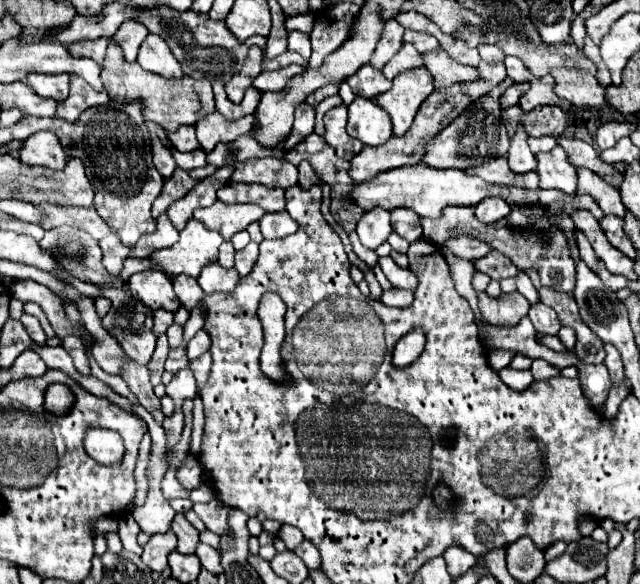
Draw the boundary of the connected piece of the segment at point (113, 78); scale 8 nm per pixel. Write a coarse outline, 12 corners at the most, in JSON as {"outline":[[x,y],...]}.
{"outline":[[109,40],[101,80],[111,100],[141,100],[165,130],[215,110],[209,80],[165,80]]}

